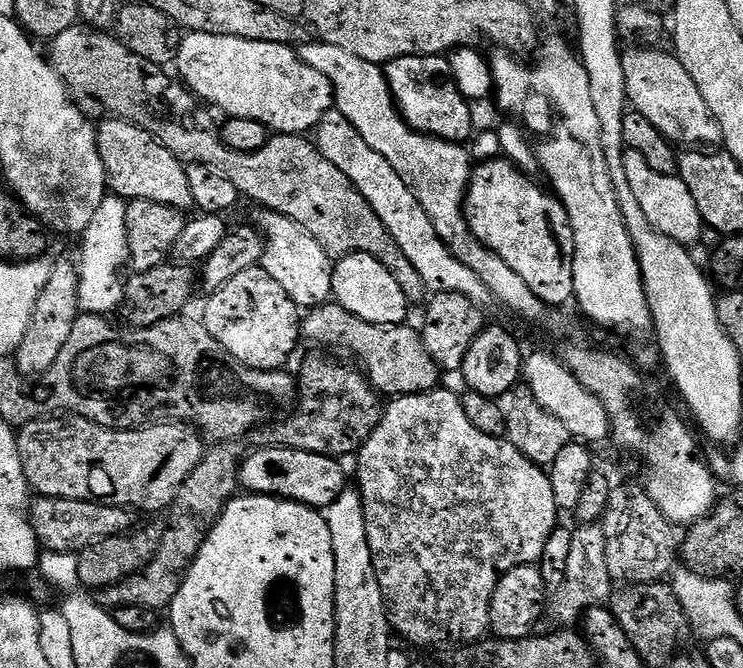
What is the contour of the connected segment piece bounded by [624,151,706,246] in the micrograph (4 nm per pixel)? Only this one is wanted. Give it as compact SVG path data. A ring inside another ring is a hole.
M625 151L624 161L626 162L626 179L630 182L630 190L634 190L634 198L638 198L638 206L642 206L642 214L646 214L646 222L678 244L693 246L700 240L700 235L706 232L704 220L698 214L698 202L694 202L694 197L690 195L690 190L686 190L686 182L680 180L679 175L663 176L658 174L658 170L650 170L646 166L646 158L637 152Z

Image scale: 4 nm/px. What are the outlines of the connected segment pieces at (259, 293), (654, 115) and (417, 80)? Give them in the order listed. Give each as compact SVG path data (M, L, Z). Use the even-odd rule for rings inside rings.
M257 266L250 270L242 270L242 274L230 278L226 286L222 286L216 292L207 297L208 305L204 308L202 323L204 329L211 334L235 360L242 362L246 367L254 370L266 370L278 372L285 367L284 364L296 352L296 343L302 340L302 312L296 307L286 290L266 274L263 266Z
M636 46L623 53L624 69L626 70L626 94L628 103L642 118L647 118L667 140L671 140L676 146L716 146L723 141L724 135L718 126L718 122L712 118L712 111L706 106L706 98L694 86L694 78L686 74L686 66L671 51L647 52L647 47Z
M447 55L394 58L389 64L383 65L383 69L396 100L396 108L413 130L461 146L467 145L473 139L473 105L455 85Z

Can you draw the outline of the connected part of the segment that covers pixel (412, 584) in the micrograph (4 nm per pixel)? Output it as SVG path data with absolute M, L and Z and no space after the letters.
M437 386L430 392L398 396L387 401L378 426L366 438L356 460L355 487L362 498L366 518L366 538L370 542L370 554L374 558L374 570L378 574L378 586L382 586L384 605L388 611L389 625L397 637L409 640L420 648L440 648L443 644L471 646L489 635L490 602L498 582L510 570L527 564L539 565L542 550L546 550L546 538L558 527L558 509L554 502L554 486L550 486L547 471L541 465L530 462L520 450L506 438L482 434L466 418L457 393L447 392Z

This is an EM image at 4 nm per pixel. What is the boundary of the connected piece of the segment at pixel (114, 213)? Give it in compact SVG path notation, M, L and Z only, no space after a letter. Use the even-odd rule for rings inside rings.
M115 194L105 195L102 206L90 218L90 226L82 233L84 245L80 248L80 312L89 316L107 317L115 313L124 300L124 281L128 262L126 238L127 203ZM125 268L125 272L124 272Z

